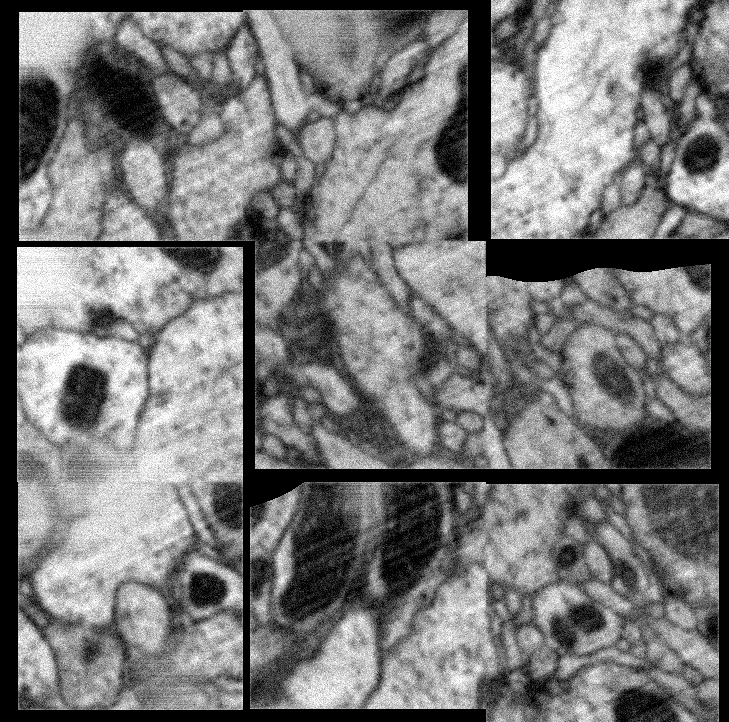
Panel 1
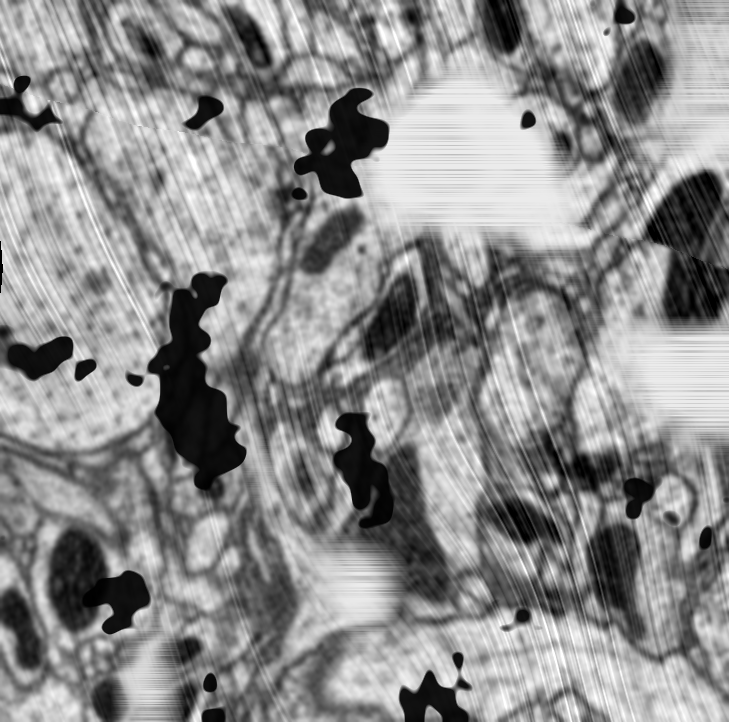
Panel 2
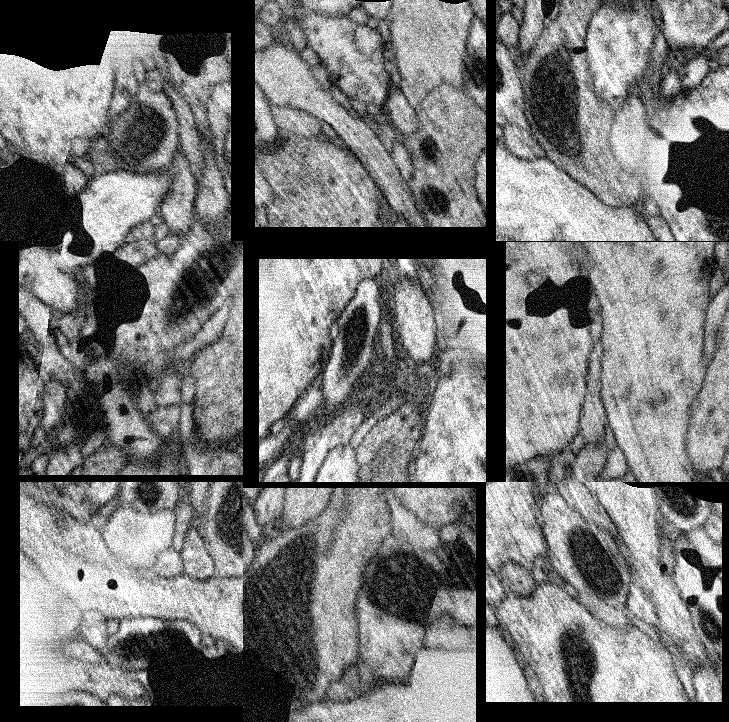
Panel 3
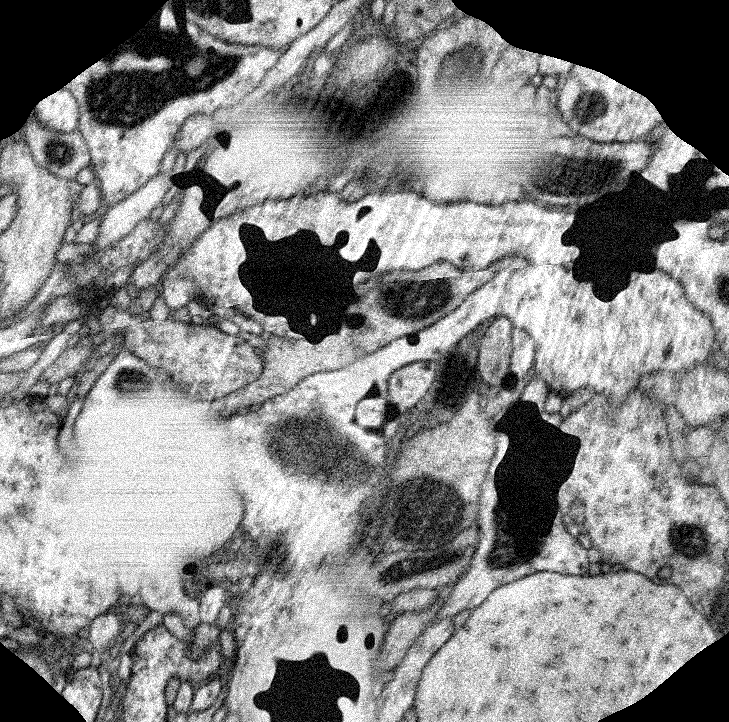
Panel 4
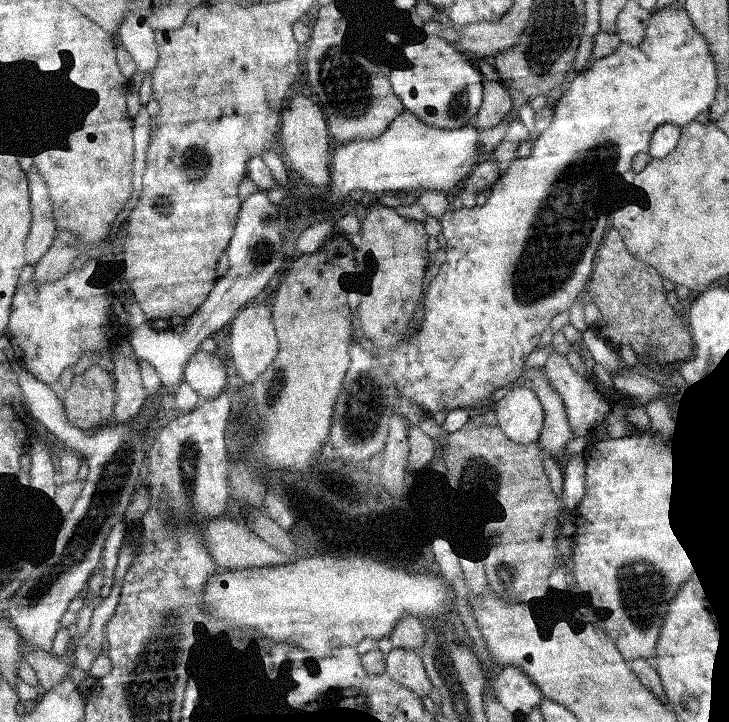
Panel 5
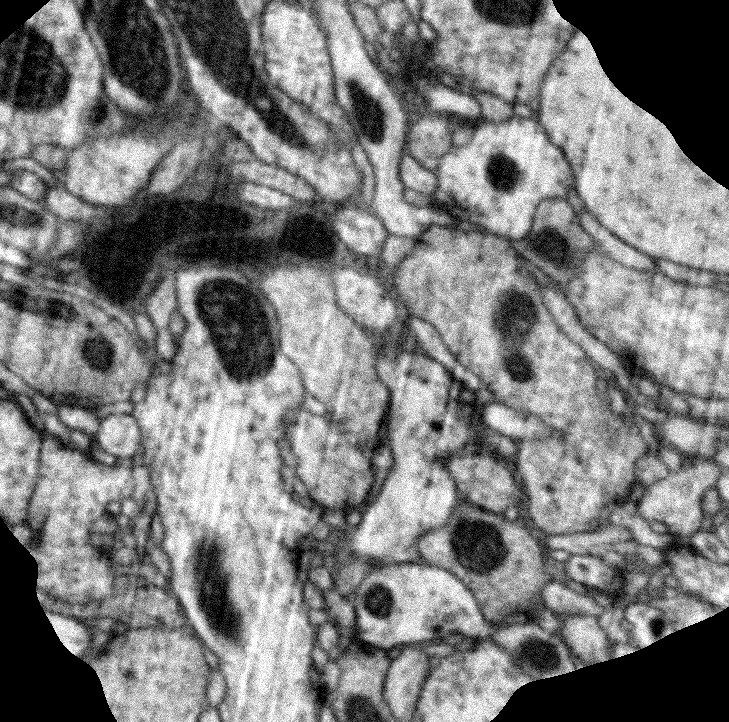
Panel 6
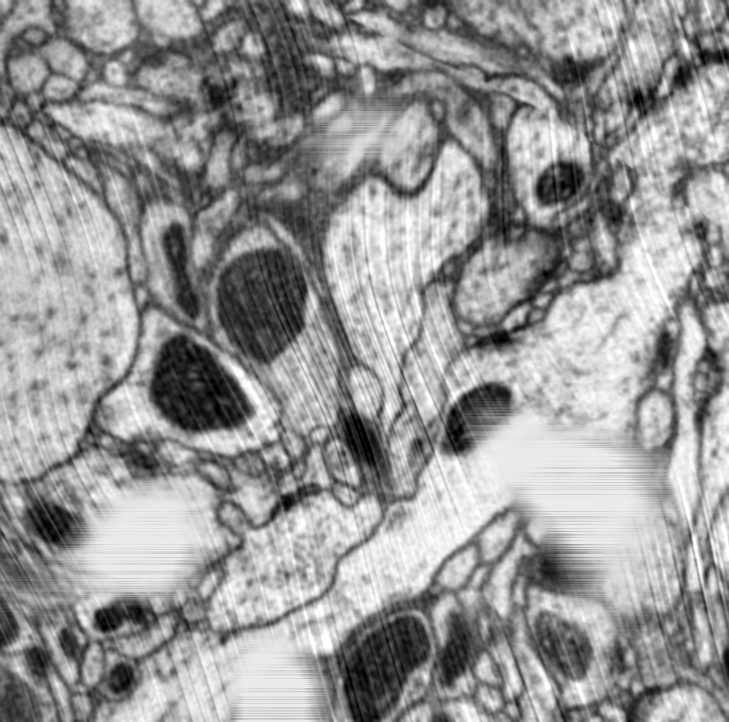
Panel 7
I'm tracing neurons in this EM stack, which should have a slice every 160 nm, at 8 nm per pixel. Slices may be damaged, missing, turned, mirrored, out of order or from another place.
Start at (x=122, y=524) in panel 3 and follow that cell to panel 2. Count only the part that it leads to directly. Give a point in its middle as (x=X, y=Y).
(x=207, y=541)

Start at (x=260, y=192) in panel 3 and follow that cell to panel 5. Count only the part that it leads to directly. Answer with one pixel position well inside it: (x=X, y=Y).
(x=136, y=35)

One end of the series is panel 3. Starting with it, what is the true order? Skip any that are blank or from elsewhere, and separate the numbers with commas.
3, 2, 5, 6, 1, 7, 4

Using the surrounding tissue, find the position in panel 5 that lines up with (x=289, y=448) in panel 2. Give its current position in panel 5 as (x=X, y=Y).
(x=156, y=369)

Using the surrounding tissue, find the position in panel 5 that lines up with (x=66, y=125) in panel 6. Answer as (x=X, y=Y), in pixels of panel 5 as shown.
(x=338, y=669)

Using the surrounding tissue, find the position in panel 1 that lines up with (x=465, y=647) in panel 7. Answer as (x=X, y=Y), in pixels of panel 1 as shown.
(x=699, y=378)

